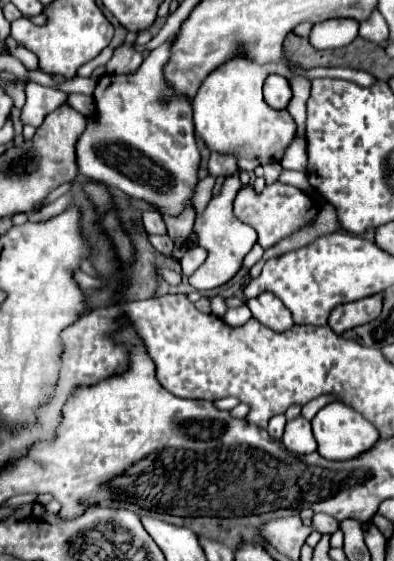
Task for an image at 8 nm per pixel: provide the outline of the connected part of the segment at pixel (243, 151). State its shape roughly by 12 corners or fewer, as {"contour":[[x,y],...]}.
{"contour":[[247,58],[223,64],[191,102],[197,136],[239,170],[279,162],[297,128],[265,104],[269,72],[345,78],[351,68],[292,71]]}

